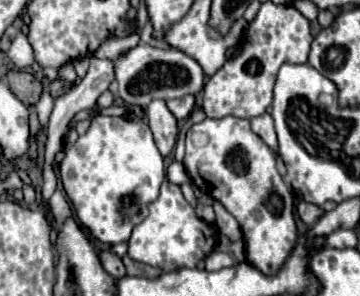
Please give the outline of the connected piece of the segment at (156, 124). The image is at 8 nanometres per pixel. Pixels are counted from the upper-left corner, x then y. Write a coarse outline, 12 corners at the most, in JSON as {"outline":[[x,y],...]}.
{"outline":[[162,99],[146,105],[160,153],[174,149],[178,127]]}

